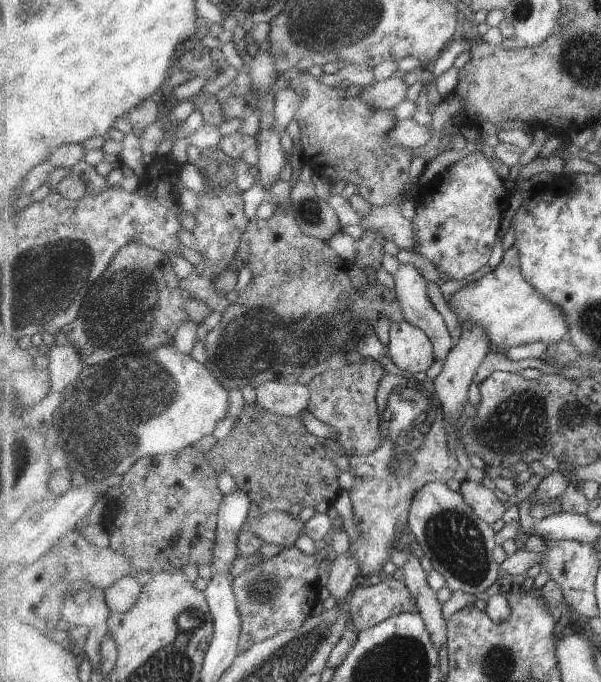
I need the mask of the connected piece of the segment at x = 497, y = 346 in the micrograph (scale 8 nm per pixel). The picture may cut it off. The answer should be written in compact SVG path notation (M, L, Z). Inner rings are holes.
M513 246L505 254L498 268L478 281L470 283L446 300L458 316L462 330L469 323L478 323L485 328L491 340L492 350L507 355L510 348L542 341L548 346L556 341L568 341L571 327L561 309L539 293L535 285L524 276L519 250Z

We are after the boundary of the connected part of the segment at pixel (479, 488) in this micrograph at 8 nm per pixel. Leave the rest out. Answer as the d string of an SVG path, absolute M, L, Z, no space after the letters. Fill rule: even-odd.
M466 480L462 483L459 491L467 498L468 504L475 508L478 516L491 525L498 522L500 518L504 518L510 505L510 502L500 501L500 498L496 497L494 488L486 484L477 484Z

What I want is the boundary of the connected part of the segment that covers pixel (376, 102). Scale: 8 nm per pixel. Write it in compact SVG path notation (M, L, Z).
M396 73L388 79L368 85L362 94L357 93L357 95L374 108L388 111L396 108L400 102L406 99L409 86L401 79L401 75Z

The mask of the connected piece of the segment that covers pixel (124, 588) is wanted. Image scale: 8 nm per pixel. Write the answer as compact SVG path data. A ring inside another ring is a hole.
M126 576L107 588L105 600L110 610L128 612L138 604L144 589L137 578Z

